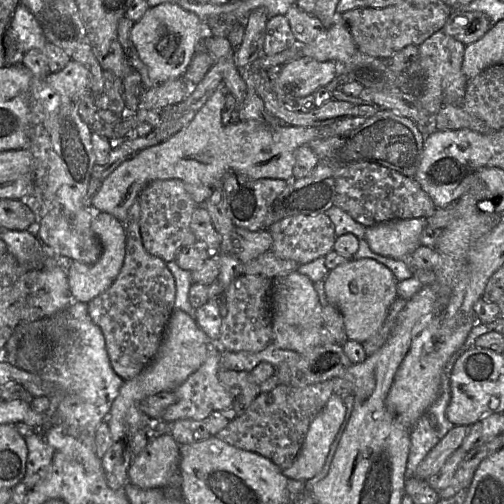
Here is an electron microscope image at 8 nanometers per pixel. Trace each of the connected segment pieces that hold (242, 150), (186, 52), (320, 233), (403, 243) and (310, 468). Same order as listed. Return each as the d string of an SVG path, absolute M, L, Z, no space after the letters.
M221 83L187 126L159 145L145 148L123 162L102 181L90 206L96 212L106 212L123 222L143 189L155 180L181 180L198 205L204 205L214 188L223 189L223 179L228 173L244 175L254 180L270 178L291 181L295 165L294 154L299 147L316 139L347 134L360 127L367 119L364 116L345 117L320 127L288 124L271 126L254 120L238 119L224 124L222 111L227 93Z
M170 2L149 7L131 29L131 40L138 56L147 66L151 81L157 84L183 76L204 36L208 34L199 17Z
M326 213L287 217L274 223L267 230L273 240L270 251L276 257L293 260L300 265L310 263L317 257L325 257L333 250L337 238L335 226Z
M426 218L386 221L367 227L365 240L374 253L410 261L410 255L422 245L420 237L426 226Z
M333 393L310 423L298 456L290 467L282 470L288 479L306 481L322 470L345 413L343 399Z

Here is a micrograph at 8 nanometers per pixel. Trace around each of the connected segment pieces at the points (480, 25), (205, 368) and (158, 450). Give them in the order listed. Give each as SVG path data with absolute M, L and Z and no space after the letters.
M453 10L442 30L467 46L482 38L492 26L489 17L482 12Z
M209 346L204 363L174 390L176 402L165 409L162 421L172 423L180 419L206 420L214 411L232 408L231 395L218 380L219 359L217 347Z
M171 433L155 437L131 461L129 482L141 489L164 488L179 481L180 445Z

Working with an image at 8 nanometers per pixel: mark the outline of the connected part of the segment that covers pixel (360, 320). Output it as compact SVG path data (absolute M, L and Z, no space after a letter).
M370 258L350 259L329 271L324 284L327 300L343 315L349 340L362 343L378 332L390 306L398 298L398 282L388 267Z

